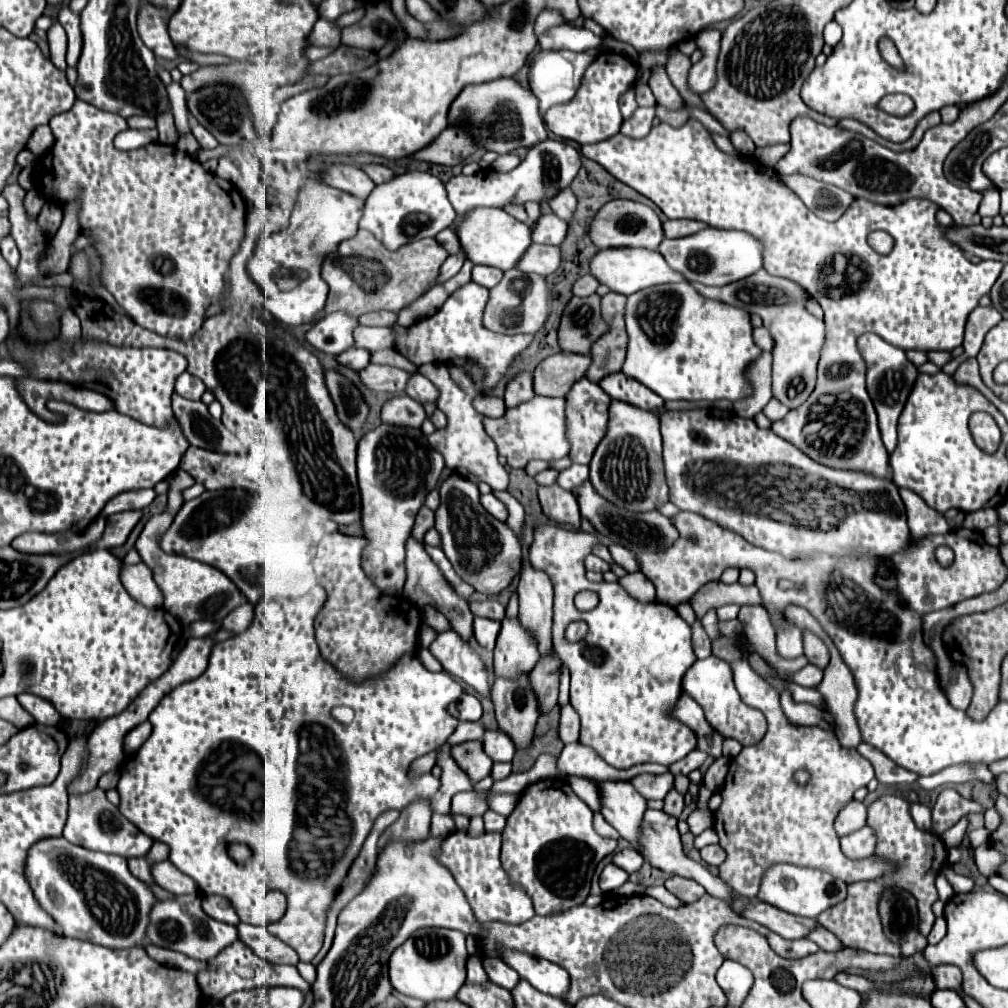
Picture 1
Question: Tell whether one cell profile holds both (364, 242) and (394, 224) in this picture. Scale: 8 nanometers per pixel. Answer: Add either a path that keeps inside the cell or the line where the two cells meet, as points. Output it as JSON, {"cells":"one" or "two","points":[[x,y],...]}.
{"cells":"two","points":[[359,228],[369,231],[391,252],[399,251],[400,247],[423,238],[436,238]]}

